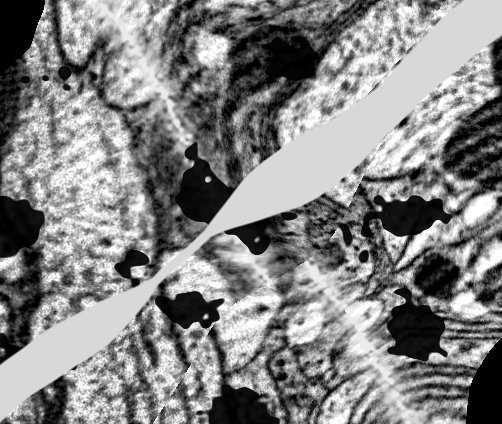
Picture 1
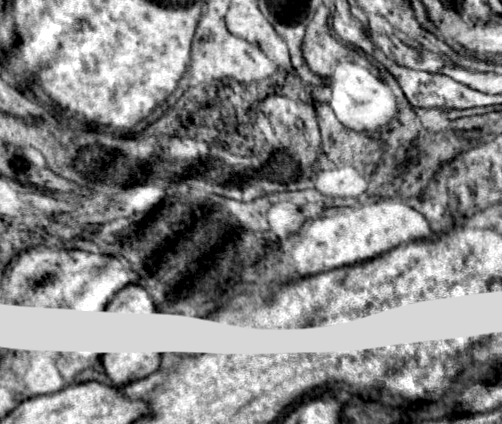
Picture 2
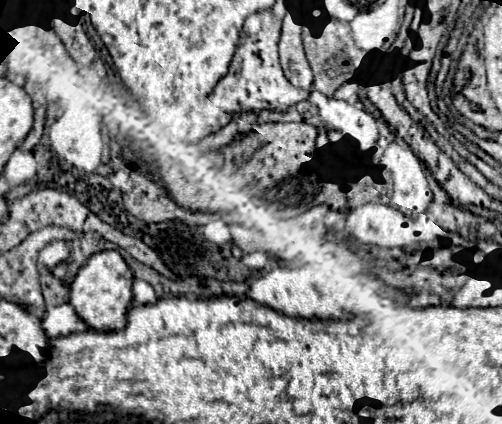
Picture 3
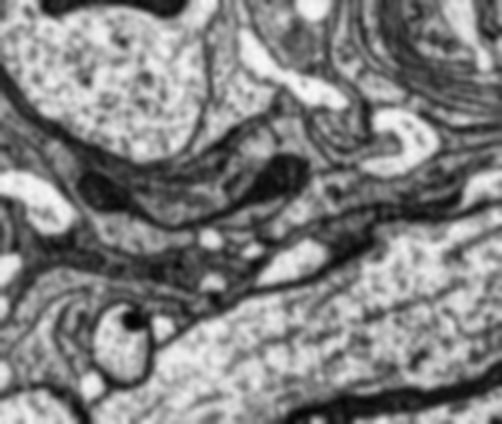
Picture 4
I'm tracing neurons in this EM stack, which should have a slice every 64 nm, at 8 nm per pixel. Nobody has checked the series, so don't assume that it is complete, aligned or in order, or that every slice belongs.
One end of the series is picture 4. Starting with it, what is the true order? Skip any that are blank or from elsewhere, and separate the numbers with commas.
4, 3, 1, 2

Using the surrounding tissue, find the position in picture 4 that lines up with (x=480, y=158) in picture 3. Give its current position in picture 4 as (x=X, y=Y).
(x=468, y=89)

